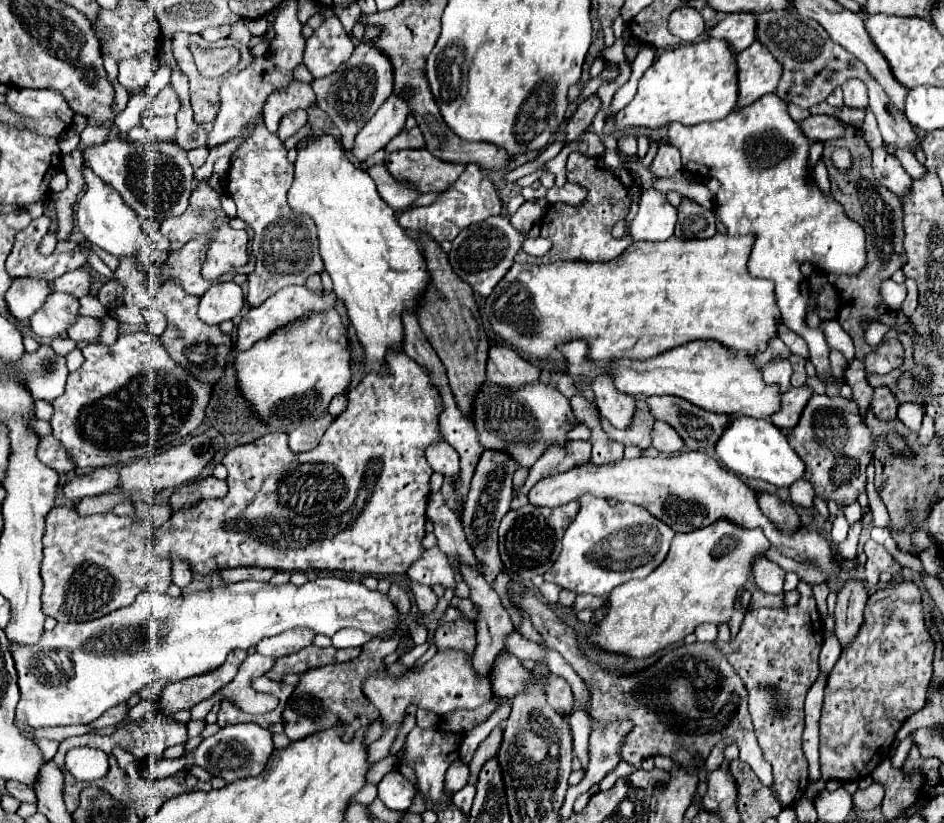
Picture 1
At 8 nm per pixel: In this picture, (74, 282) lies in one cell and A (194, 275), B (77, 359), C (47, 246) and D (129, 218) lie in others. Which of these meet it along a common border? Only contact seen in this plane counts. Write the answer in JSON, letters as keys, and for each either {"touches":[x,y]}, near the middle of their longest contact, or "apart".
{"A":"apart","B":"apart","C":"apart","D":"apart"}

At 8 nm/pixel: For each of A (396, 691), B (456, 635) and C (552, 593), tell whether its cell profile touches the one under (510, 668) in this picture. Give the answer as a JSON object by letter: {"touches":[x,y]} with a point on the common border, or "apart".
{"A":{"touches":[490,687]},"B":"apart","C":"apart"}

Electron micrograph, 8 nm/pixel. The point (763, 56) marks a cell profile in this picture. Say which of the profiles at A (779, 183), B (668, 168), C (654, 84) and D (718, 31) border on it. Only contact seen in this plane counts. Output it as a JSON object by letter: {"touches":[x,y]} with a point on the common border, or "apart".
{"A":{"touches":[755,100]},"B":"apart","C":{"touches":[737,80]},"D":{"touches":[747,47]}}

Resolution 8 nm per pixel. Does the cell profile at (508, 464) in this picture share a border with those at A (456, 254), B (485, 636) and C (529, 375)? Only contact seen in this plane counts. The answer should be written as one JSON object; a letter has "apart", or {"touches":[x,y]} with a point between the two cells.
{"A":"apart","B":{"touches":[487,581]},"C":"apart"}

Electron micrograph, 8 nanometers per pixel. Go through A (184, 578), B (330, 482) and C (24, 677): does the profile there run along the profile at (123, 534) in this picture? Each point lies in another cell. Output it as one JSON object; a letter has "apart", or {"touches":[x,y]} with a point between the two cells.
{"A":{"touches":[171,572]},"B":{"touches":[162,557]},"C":{"touches":[104,615]}}

